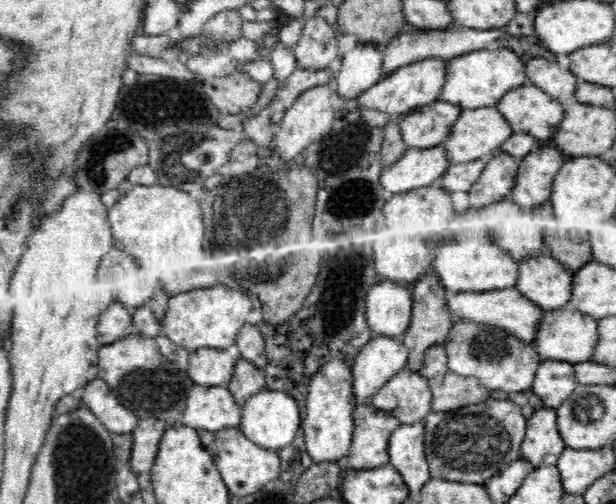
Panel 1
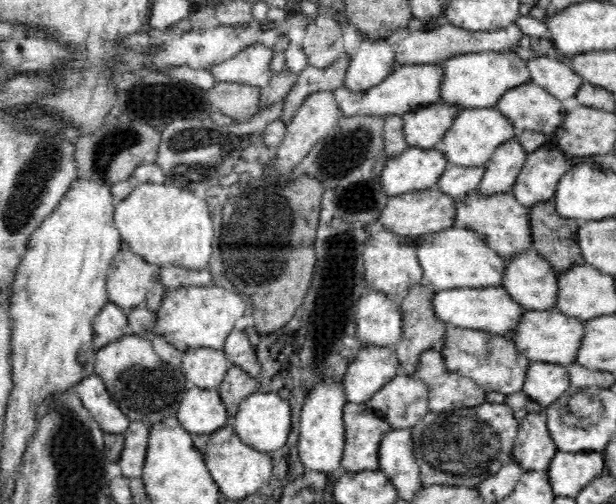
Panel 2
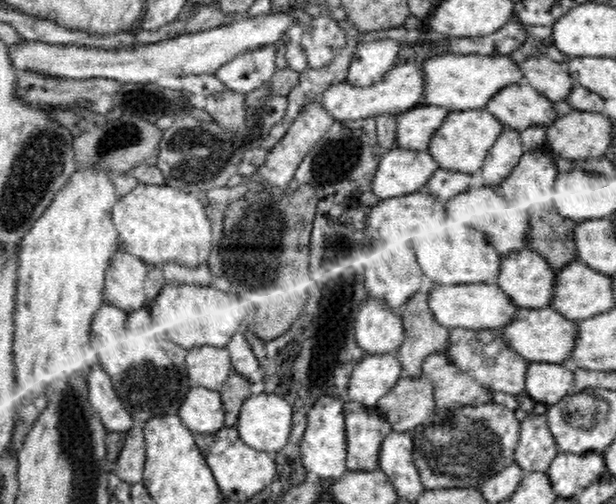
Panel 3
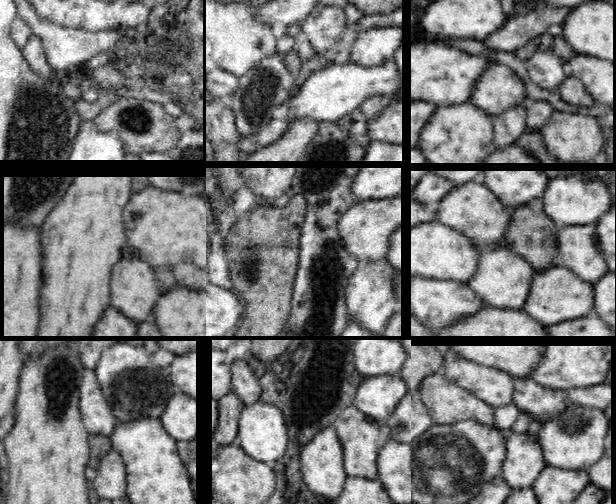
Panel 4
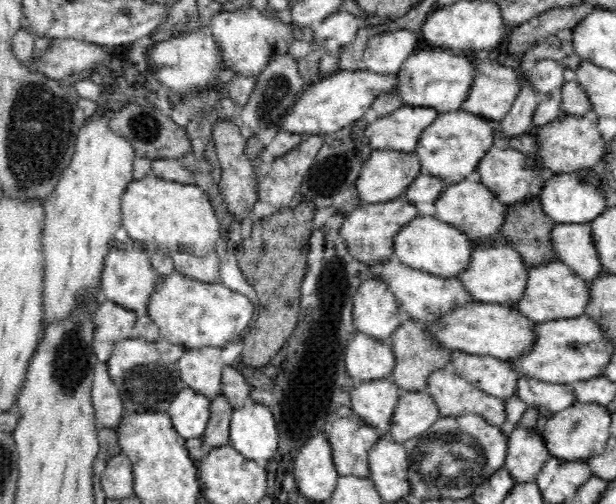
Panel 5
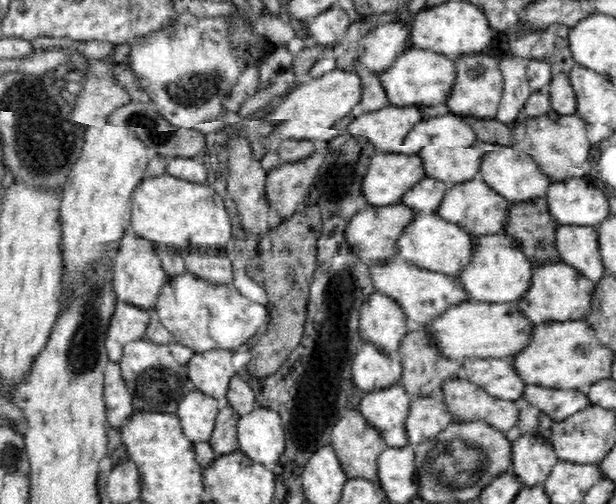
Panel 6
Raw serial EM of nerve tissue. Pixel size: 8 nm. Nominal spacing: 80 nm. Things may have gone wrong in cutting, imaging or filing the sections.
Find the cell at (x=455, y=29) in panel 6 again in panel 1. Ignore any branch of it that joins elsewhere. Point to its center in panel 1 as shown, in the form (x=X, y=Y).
(x=488, y=5)

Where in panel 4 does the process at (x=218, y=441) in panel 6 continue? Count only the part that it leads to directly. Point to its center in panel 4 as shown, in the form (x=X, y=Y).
(x=231, y=407)

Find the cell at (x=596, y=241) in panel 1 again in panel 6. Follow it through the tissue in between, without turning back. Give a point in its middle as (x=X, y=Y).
(x=578, y=246)

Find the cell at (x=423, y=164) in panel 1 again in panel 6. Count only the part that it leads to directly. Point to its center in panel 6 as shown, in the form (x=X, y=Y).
(x=391, y=176)

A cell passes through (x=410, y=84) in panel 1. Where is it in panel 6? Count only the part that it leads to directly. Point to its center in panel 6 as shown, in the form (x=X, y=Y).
(x=309, y=109)

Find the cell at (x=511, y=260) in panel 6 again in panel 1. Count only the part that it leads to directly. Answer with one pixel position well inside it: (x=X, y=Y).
(x=543, y=280)

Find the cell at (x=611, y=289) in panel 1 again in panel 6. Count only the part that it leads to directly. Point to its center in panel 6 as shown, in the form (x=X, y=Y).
(x=558, y=292)

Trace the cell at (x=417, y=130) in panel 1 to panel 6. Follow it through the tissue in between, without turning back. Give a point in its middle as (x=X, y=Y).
(x=386, y=129)

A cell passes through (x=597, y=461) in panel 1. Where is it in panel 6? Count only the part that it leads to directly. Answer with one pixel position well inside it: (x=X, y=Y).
(x=567, y=484)

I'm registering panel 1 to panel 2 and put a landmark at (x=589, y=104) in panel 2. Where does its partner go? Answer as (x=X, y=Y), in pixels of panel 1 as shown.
(x=583, y=105)

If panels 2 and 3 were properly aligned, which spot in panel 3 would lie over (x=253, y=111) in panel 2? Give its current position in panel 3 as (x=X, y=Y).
(x=249, y=112)

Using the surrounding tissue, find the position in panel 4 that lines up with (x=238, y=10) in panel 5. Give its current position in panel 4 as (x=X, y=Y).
(x=229, y=2)

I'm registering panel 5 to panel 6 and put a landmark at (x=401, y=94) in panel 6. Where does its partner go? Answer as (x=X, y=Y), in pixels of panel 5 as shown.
(x=411, y=95)

